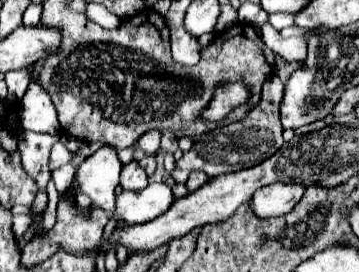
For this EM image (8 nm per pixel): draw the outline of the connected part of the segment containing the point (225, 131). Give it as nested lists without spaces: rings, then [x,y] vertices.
[[[273,75],[263,85],[259,105],[255,105],[247,113],[245,119],[217,127],[209,133],[201,133],[201,137],[195,137],[195,147],[191,151],[183,153],[183,157],[177,161],[177,169],[171,173],[171,177],[177,183],[185,183],[187,175],[191,171],[205,171],[209,177],[217,177],[223,173],[241,171],[245,167],[259,165],[261,161],[265,161],[267,157],[277,153],[277,149],[281,149],[281,145],[283,145],[283,137],[281,137],[283,127],[281,127],[281,115],[279,115],[281,97],[283,97],[283,83],[279,81],[277,75]]]

